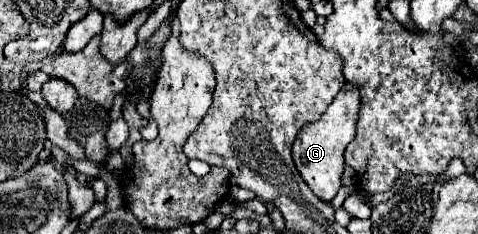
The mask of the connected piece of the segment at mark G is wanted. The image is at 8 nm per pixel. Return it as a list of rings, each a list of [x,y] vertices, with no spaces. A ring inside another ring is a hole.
[[[345,83],[345,87],[337,93],[333,103],[327,107],[325,115],[321,115],[319,121],[305,125],[293,145],[293,161],[297,171],[301,173],[303,181],[309,185],[309,189],[321,199],[331,201],[337,191],[341,189],[341,175],[343,175],[343,153],[345,147],[355,137],[355,123],[357,123],[357,111],[359,111],[359,89],[353,83]]]

